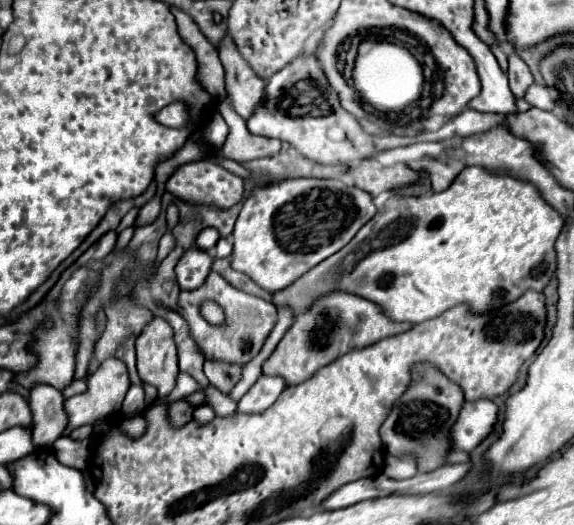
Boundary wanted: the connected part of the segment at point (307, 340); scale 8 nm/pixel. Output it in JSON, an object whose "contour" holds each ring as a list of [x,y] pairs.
{"contour":[[[333,290],[331,294],[315,300],[303,314],[295,316],[293,326],[285,332],[273,354],[263,362],[265,376],[281,376],[287,386],[301,384],[309,380],[317,370],[331,364],[349,350],[359,348],[359,344],[375,344],[387,336],[407,332],[411,324],[395,322],[383,314],[379,304],[351,296],[343,290]]]}

